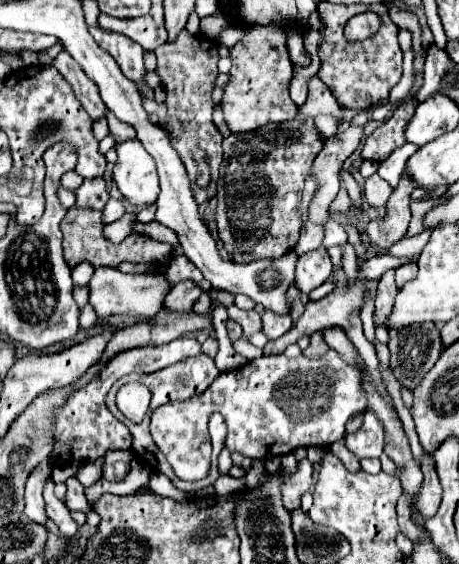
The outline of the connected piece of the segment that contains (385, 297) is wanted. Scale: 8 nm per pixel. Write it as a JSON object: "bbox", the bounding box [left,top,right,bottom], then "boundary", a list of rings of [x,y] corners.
{"bbox":[375,271,397,329],"boundary":[[[387,271],[381,277],[377,297],[375,297],[375,325],[381,325],[381,327],[389,329],[387,317],[391,315],[395,295],[397,295],[397,285],[395,285],[395,279],[393,279],[393,271]]]}

